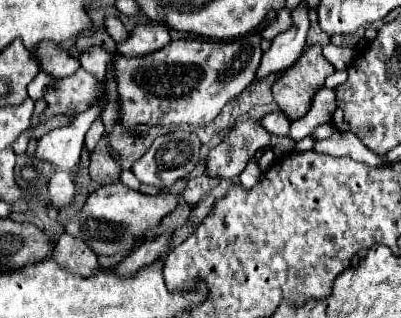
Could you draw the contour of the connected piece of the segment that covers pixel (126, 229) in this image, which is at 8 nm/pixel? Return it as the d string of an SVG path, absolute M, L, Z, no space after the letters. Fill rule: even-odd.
M124 183L102 185L92 189L80 209L68 217L66 233L86 241L96 251L96 255L114 255L118 251L130 249L136 237L148 235L148 231L176 207L176 201L178 195L144 195L126 187Z

